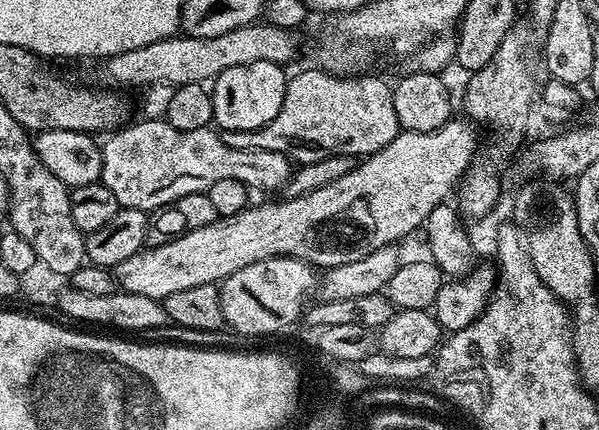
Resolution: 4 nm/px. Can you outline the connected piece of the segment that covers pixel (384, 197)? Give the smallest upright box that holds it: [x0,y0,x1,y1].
[114,120,478,300]

